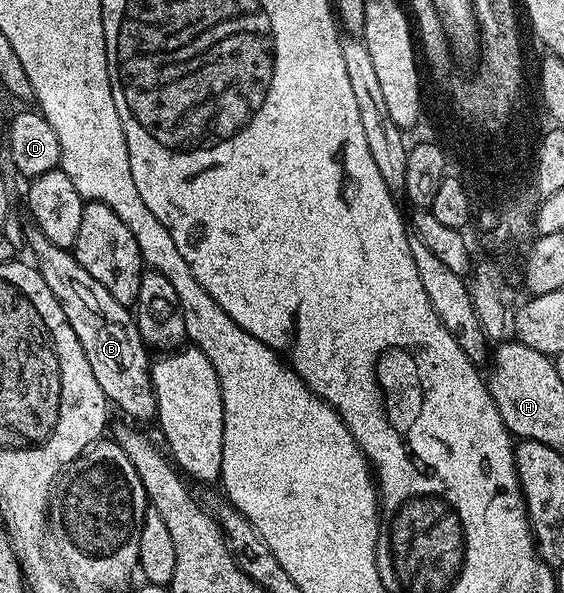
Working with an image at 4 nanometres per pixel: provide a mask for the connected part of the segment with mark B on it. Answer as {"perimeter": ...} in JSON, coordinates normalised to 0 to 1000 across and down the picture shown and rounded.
{"perimeter":[[[59,379],[48,383],[46,410],[60,428],[59,442],[78,467],[85,487],[92,487],[92,501],[106,508],[106,521],[113,521],[113,535],[121,548],[128,548],[128,562],[135,562],[135,575],[142,575],[142,589],[149,589],[149,602],[156,602],[156,616],[163,616],[163,631],[177,648],[177,656],[184,656],[190,675],[200,685],[204,680],[220,698],[232,700],[232,703],[223,702],[232,708],[271,708],[280,698],[280,671],[266,641],[270,609],[266,602],[259,602],[262,583],[252,573],[232,519],[225,513],[206,508],[206,501],[199,501],[199,494],[191,494],[191,487],[184,487],[184,481],[177,481],[177,474],[170,474],[170,467],[163,467],[163,460],[156,460],[156,454],[149,454],[149,447],[142,447],[142,440],[135,440],[119,418],[92,413],[92,406],[85,406],[85,400],[78,400],[78,393],[71,393],[67,383]]]}

